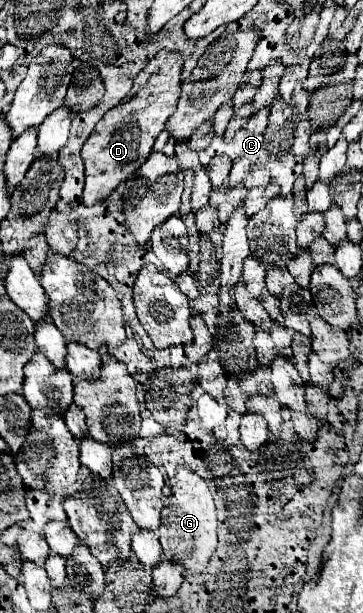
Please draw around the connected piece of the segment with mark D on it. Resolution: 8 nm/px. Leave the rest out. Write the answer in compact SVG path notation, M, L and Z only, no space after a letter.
M161 50L151 58L147 66L171 66L169 80L167 80L167 74L163 74L163 70L159 68L159 72L147 80L147 86L143 86L135 96L127 98L119 106L111 108L95 124L91 136L81 148L81 158L85 162L85 188L83 188L85 206L95 206L97 202L107 200L111 192L147 160L153 148L153 142L157 140L167 118L175 110L175 104L181 92L183 56L179 52Z

